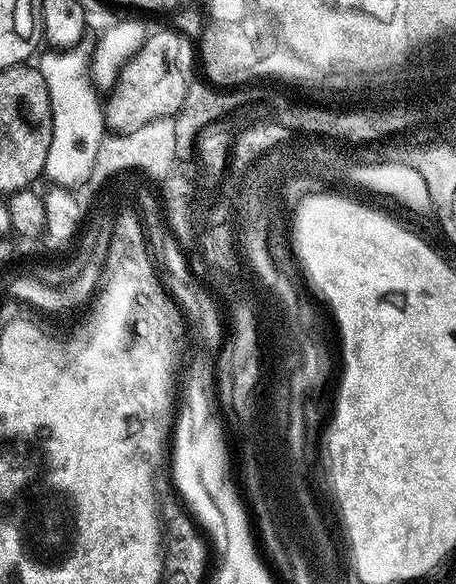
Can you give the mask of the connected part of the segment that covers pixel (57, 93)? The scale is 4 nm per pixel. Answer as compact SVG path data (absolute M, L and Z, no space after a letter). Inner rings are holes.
M86 29L76 45L60 50L51 48L45 53L42 51L37 60L38 70L48 86L52 110L52 138L44 177L49 178L56 187L64 188L81 180L91 168L98 165L103 138L107 135L103 102L101 104L99 100L101 96L90 72L90 58L97 39L96 31Z

